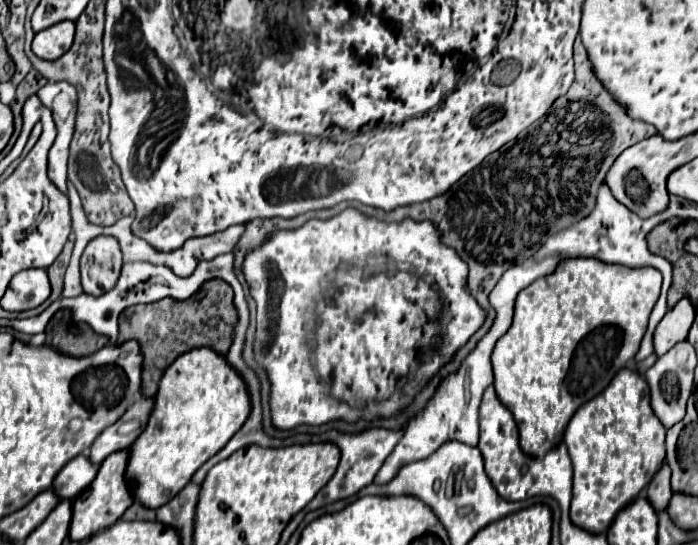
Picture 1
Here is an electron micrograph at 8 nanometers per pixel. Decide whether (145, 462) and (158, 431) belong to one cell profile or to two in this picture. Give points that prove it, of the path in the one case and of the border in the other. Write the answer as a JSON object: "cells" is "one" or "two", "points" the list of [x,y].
{"cells":"one","points":[[153,447]]}

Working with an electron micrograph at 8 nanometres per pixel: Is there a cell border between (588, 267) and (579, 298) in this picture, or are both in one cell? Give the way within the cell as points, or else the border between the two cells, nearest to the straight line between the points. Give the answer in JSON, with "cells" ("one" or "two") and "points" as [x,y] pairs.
{"cells":"one","points":[[571,286]]}

